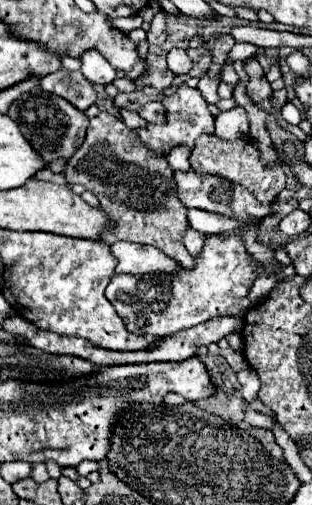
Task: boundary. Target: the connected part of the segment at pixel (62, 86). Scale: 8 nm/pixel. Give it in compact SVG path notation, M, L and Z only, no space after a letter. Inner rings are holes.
M60 68L58 72L46 74L40 80L40 86L46 92L66 98L78 110L86 110L88 106L92 106L96 102L96 92L94 92L92 84L82 76L82 72L70 72L70 70Z

